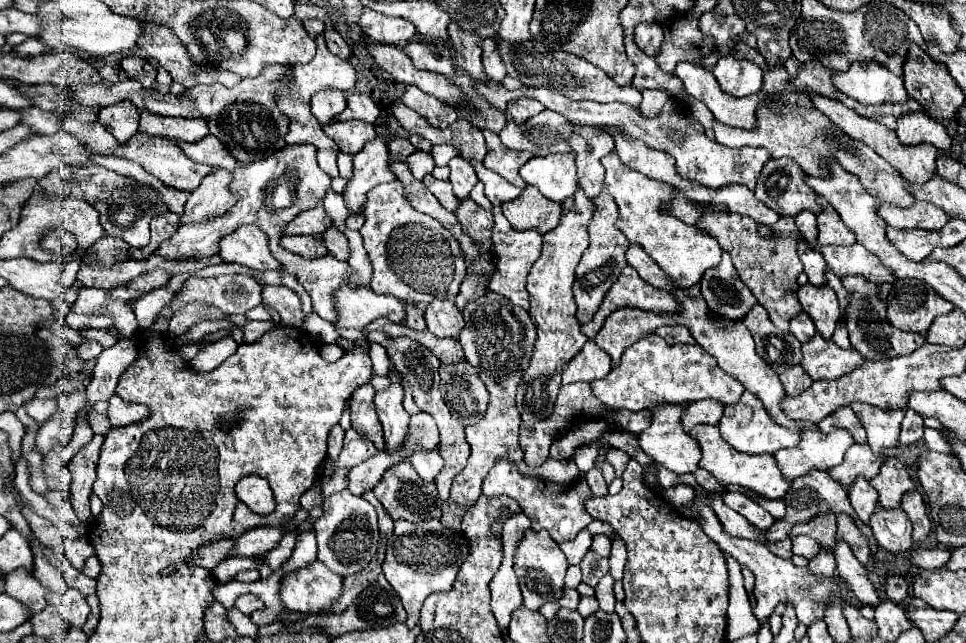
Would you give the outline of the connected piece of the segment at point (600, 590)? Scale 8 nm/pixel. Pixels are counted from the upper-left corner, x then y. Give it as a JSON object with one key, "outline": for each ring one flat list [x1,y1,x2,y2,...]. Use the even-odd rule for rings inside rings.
{"outline":[[606,574,606,576,598,582,598,586,596,586,596,600,600,602,600,608,602,608,604,612,614,612,614,602,616,602,616,598,614,598,614,592,612,592,612,584,614,584,614,578,612,578,610,574]]}

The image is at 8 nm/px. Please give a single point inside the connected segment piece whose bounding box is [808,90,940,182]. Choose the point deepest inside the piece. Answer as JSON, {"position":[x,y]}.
{"position":[916,163]}

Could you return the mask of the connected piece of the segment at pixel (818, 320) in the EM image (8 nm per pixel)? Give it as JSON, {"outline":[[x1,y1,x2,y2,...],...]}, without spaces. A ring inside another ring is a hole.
{"outline":[[800,286,798,290,798,300,804,308,804,312,810,314,810,318,814,320,816,330,824,336,824,338,832,338,836,322,840,320,840,308,838,308,838,300,836,294,830,286]]}

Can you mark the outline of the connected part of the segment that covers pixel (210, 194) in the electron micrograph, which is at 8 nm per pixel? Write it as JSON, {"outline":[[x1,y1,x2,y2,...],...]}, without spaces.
{"outline":[[216,170,214,174,208,174,184,204,180,224,206,222,230,210,234,206,234,196,228,190,230,180,232,174,226,170]]}

